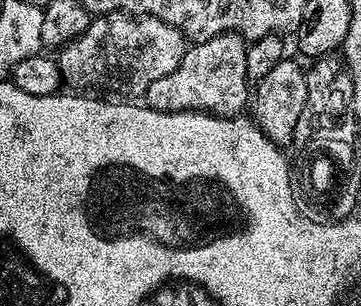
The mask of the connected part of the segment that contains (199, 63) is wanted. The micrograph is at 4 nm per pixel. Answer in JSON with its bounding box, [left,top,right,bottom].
[146,35,250,117]

